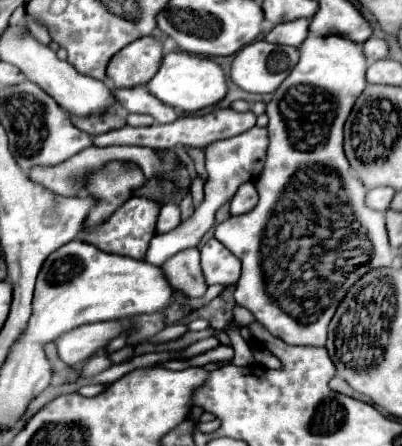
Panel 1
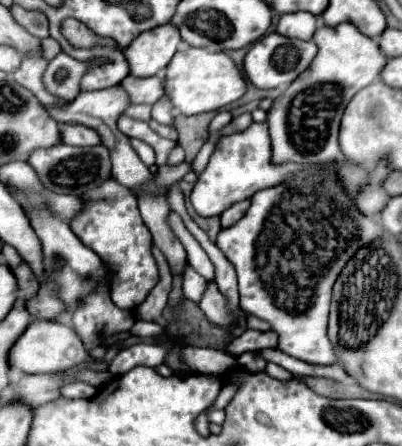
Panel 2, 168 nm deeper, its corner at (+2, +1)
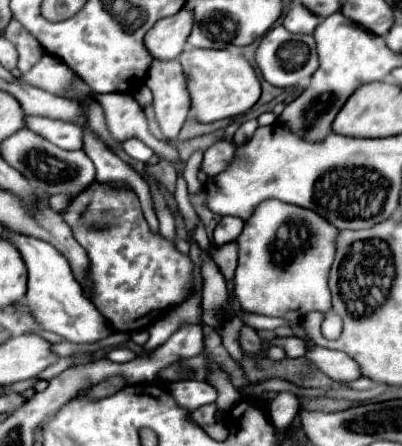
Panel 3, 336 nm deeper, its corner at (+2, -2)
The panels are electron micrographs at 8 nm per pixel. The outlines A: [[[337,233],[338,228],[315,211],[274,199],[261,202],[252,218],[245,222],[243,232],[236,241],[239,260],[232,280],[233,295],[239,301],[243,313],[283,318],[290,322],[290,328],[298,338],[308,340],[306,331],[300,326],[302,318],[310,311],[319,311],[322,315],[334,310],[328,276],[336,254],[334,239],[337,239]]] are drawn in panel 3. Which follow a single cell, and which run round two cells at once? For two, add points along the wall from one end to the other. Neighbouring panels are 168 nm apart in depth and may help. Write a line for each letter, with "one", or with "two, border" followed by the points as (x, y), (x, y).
A: one

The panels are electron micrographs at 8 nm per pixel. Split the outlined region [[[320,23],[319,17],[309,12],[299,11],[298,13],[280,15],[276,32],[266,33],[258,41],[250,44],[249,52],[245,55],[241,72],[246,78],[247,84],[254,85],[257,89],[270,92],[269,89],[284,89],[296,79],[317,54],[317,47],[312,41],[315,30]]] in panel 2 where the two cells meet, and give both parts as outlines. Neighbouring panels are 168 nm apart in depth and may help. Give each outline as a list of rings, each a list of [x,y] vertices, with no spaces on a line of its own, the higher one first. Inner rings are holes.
[[[305,11],[280,15],[278,17],[276,33],[288,39],[310,41],[315,34],[315,30],[318,29],[319,23],[319,17]]]
[[[266,33],[258,41],[250,44],[249,52],[245,55],[241,72],[246,78],[247,84],[254,85],[257,89],[270,92],[269,89],[284,89],[296,79],[317,54],[315,42],[301,41],[300,39],[288,39],[278,33]]]

